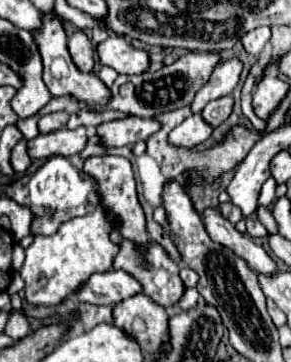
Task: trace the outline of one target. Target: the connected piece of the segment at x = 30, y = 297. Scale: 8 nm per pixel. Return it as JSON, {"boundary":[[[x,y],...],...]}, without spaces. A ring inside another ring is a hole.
{"boundary":[[[101,207],[85,217],[75,217],[63,223],[55,235],[37,235],[35,241],[25,249],[25,263],[21,277],[25,281],[25,299],[31,305],[55,307],[65,301],[67,295],[77,293],[93,273],[105,273],[111,269],[113,257],[119,247],[109,239],[111,223]]]}

